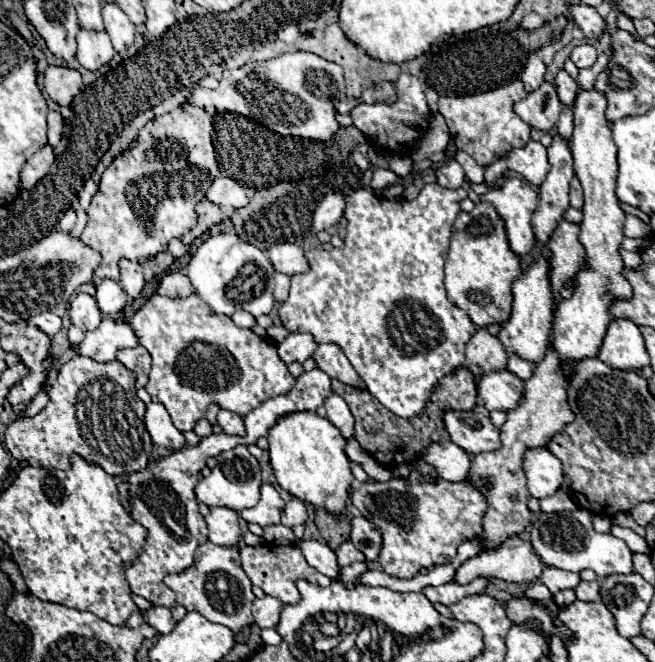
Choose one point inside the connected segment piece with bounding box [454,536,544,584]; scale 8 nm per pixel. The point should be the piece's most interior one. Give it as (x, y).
(514, 561)

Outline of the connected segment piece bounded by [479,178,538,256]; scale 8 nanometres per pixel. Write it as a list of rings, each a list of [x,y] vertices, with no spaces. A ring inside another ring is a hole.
[[[506,178],[502,182],[502,188],[490,190],[482,199],[481,196],[481,201],[492,202],[496,212],[504,218],[512,252],[516,252],[518,256],[530,254],[536,246],[532,214],[538,206],[538,192],[520,178]]]

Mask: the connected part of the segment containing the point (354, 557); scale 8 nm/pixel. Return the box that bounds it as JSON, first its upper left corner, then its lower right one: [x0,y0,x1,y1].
[336,542,364,566]

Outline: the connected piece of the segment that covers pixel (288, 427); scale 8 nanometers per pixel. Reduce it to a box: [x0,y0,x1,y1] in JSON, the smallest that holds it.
[268,412,354,518]

